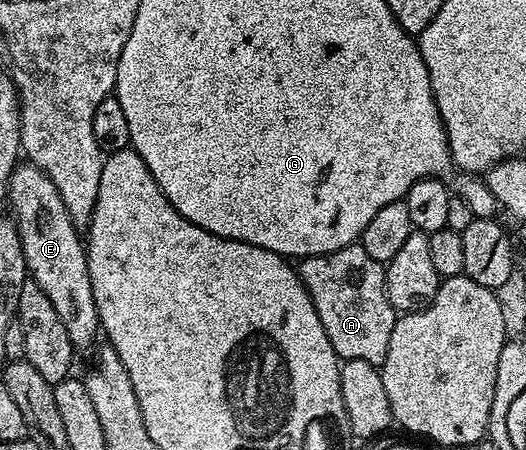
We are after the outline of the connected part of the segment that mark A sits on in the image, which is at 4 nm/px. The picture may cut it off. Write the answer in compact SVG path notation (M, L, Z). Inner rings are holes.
M354 244L335 252L300 259L299 273L301 283L311 296L311 304L315 304L315 312L319 312L319 324L323 324L323 332L327 332L327 340L331 340L331 348L335 348L338 359L347 362L367 360L367 364L380 368L383 360L387 360L387 344L391 344L391 332L399 317L391 300L387 300L385 266L371 260L371 256L367 256L360 244Z

